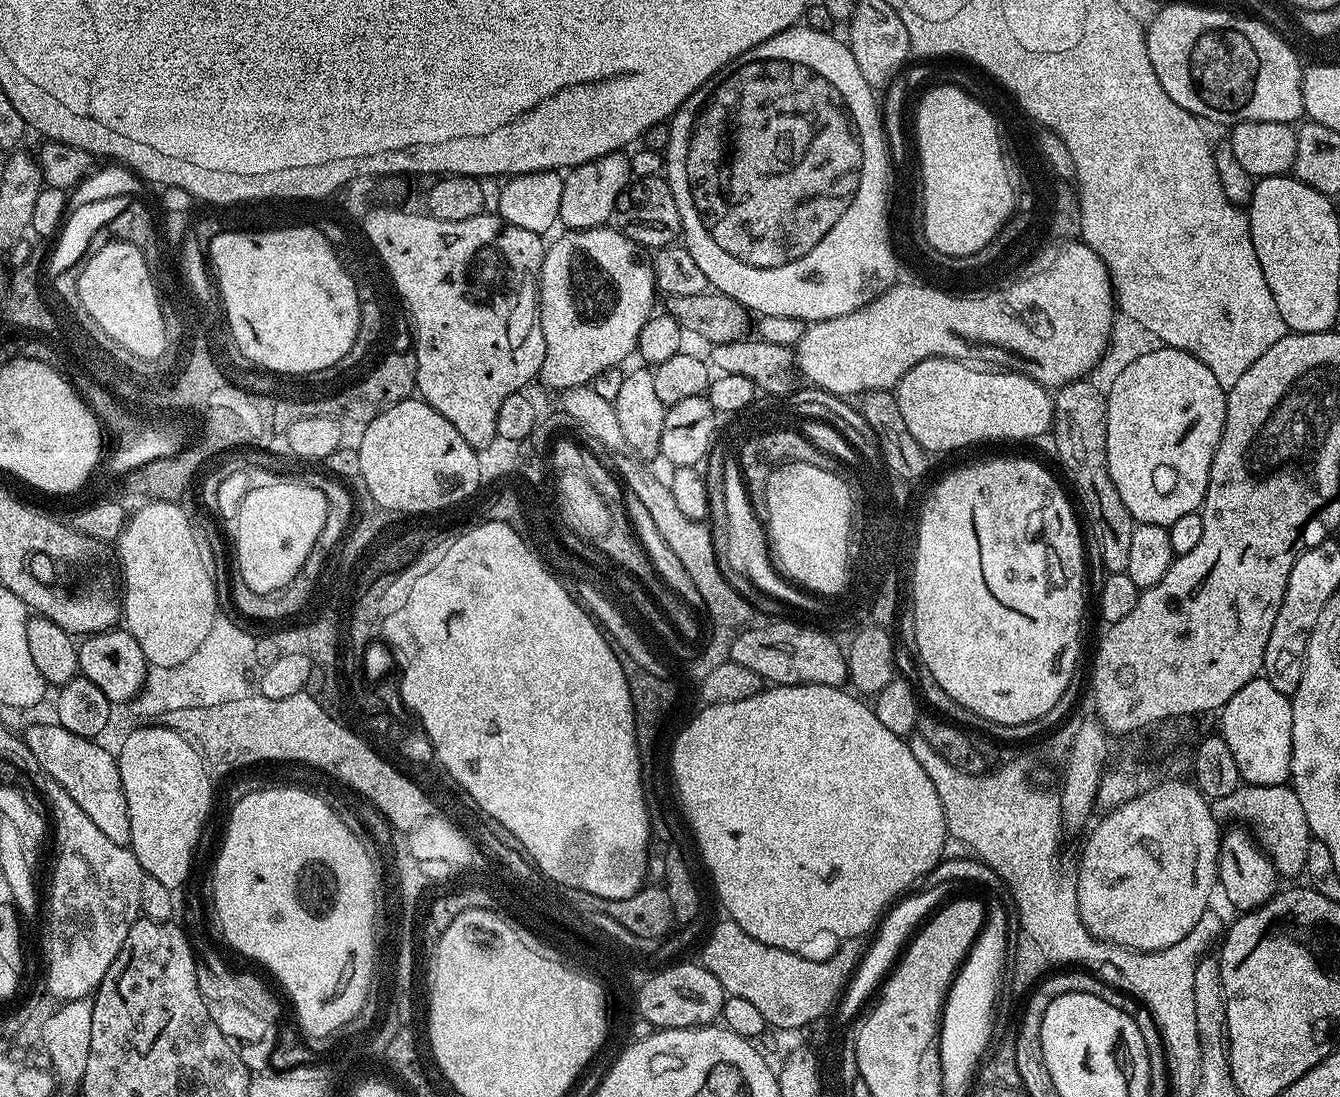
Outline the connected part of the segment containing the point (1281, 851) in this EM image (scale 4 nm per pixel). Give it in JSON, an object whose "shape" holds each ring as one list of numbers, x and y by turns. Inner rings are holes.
{"shape":[[1242,784,1233,794,1224,798,1211,801,1212,812,1217,819,1224,820,1236,816,1246,821,1245,823,1258,826,1264,832,1263,847,1272,859,1277,873,1281,876,1298,876,1303,873,1306,851,1312,839,1306,816,1298,796,1288,784]]}

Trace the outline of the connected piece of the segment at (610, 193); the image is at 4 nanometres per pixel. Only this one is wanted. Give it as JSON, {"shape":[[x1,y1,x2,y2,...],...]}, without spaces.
{"shape":[[623,151,612,152,609,156,603,156,600,160,591,160,589,164,583,164,577,168,571,169,564,176,564,185,562,186,562,206,560,207,559,223,565,224,565,229,573,232,581,232,587,228,605,227,613,219,618,198,624,193,633,179,632,161]]}

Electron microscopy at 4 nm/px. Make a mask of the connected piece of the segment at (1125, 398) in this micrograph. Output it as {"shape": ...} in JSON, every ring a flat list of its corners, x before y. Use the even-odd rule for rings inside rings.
{"shape":[[1158,346,1150,354,1130,362,1110,386,1106,394,1106,458,1110,478,1118,490,1118,498,1130,510,1136,524,1178,522,1182,514,1199,512,1208,489,1210,466,1222,438,1226,402,1225,388,1214,378,1210,366,1198,362,1189,352]]}

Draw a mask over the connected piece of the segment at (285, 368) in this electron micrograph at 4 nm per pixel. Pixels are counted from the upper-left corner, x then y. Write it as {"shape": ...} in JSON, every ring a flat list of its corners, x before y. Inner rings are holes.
{"shape":[[241,230,220,232,209,239,206,252,216,263,218,282,224,288,234,342,242,345,250,359,260,360,265,372,294,376,326,370,354,346,361,303,355,286,347,282,352,273,336,265,328,244,316,232,272,232,265,236,245,236]]}

